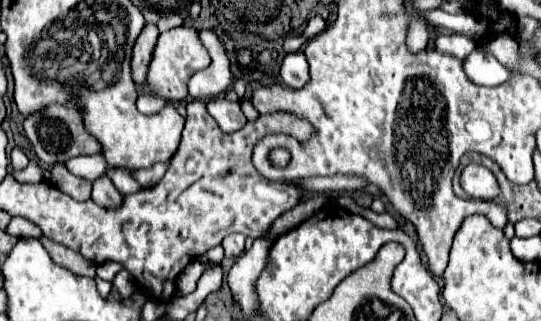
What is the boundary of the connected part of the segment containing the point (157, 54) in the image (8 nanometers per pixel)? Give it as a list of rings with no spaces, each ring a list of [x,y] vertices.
[[[174,27],[170,31],[160,33],[158,37],[158,43],[154,47],[152,61],[148,67],[148,75],[146,75],[148,89],[166,101],[184,101],[188,97],[190,77],[208,65],[210,65],[210,55],[200,43],[198,31],[192,27]]]

